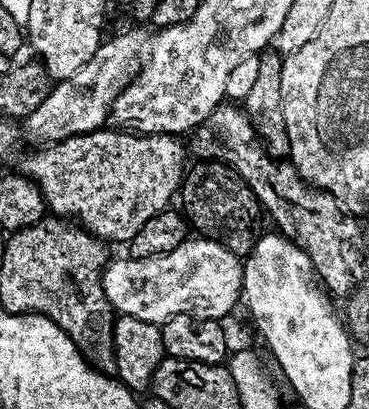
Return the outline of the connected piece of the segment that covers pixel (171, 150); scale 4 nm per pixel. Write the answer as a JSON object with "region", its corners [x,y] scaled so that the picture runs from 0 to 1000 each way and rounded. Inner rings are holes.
{"region":[[[274,315],[268,320],[247,320],[230,330],[203,330],[187,340],[171,340],[163,350],[136,350],[98,364],[98,372],[68,394],[62,416],[76,435],[89,438],[108,457],[108,469],[119,477],[119,494],[127,513],[152,531],[182,531],[187,538],[217,548],[228,562],[263,575],[266,582],[290,589],[295,597],[325,599],[344,597],[347,587],[363,579],[363,570],[374,570],[374,560],[385,560],[385,550],[396,550],[396,540],[407,540],[407,531],[417,531],[431,516],[447,513],[458,504],[455,496],[485,469],[493,455],[493,440],[504,425],[504,406],[499,408],[499,369],[504,379],[504,359],[488,352],[491,342],[472,330],[374,330],[350,325],[322,315]]]}

